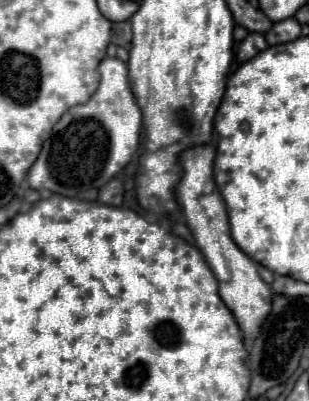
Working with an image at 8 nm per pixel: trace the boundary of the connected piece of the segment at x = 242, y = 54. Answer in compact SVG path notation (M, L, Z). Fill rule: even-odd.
M247 35L247 37L239 43L239 47L237 47L237 61L239 61L239 63L245 63L245 61L253 59L257 53L265 51L267 47L269 47L269 45L267 45L267 41L265 41L263 35Z

